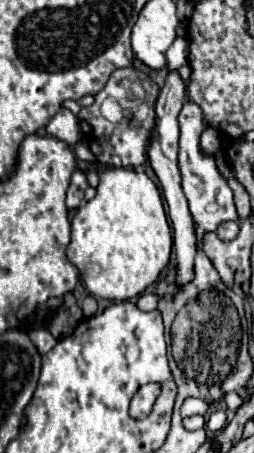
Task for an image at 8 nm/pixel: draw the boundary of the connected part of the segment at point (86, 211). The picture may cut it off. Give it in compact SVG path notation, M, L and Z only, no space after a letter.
M105 168L99 178L101 182L97 186L95 198L79 206L73 216L67 258L79 270L81 280L93 296L101 296L113 302L129 300L151 286L167 266L173 247L172 229L165 218L161 194L147 174L135 172L131 168Z

